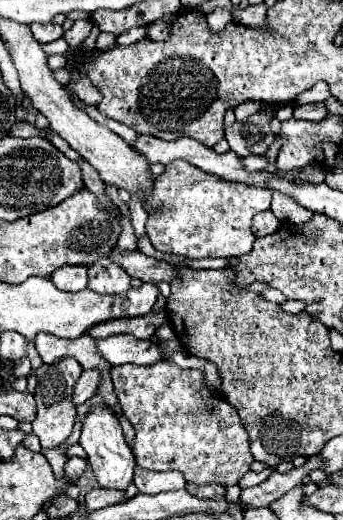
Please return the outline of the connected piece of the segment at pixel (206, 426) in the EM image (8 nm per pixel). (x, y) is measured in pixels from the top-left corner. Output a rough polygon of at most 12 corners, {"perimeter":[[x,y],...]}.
{"perimeter":[[113,366],[139,466],[237,484],[239,414],[199,370]]}

